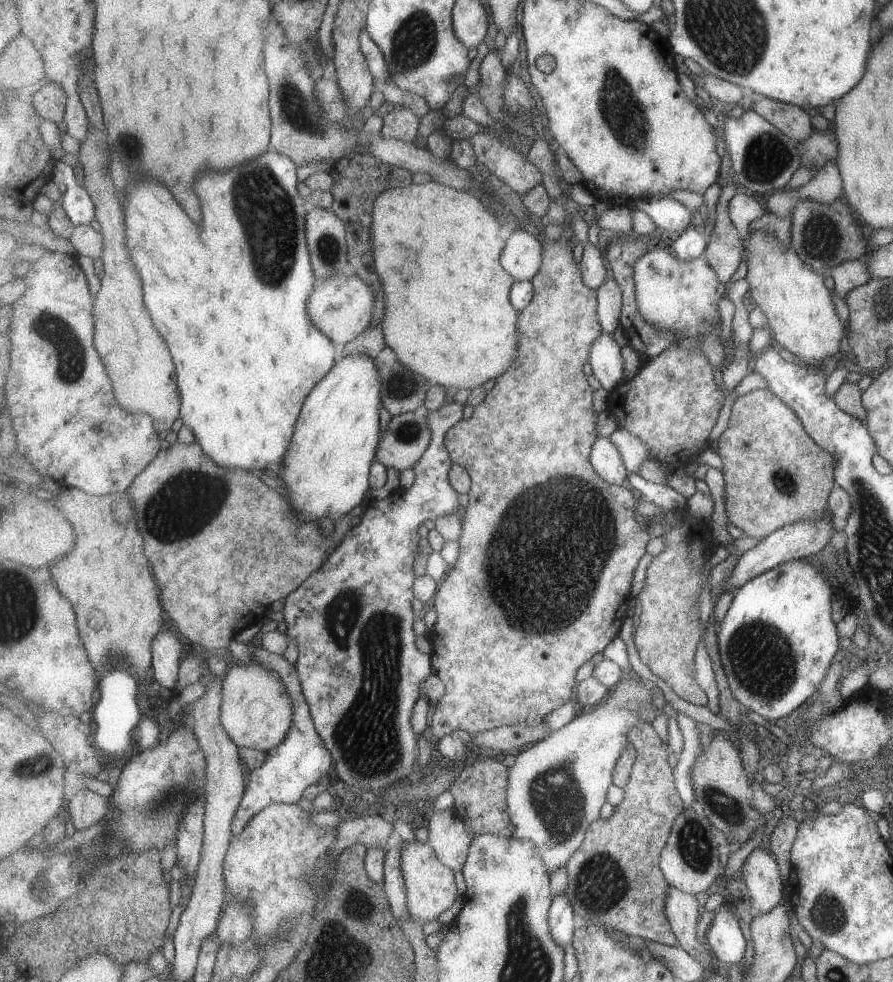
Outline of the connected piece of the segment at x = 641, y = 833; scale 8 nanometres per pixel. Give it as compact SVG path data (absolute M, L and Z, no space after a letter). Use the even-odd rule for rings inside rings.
M641 723L630 732L630 740L638 750L632 775L623 802L616 806L606 820L597 819L588 828L583 844L569 859L569 887L571 904L581 923L607 929L621 929L628 935L645 941L657 941L672 947L680 946L679 939L666 915L666 900L670 884L661 868L662 852L676 818L684 811L685 804L676 787L676 778L669 766L669 747L655 732L651 723Z

